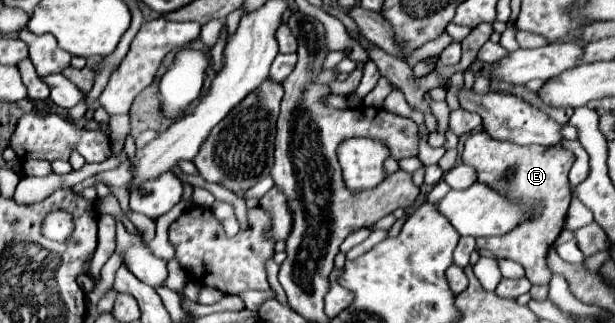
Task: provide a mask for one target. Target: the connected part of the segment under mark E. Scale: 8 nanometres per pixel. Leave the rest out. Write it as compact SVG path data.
M485 130L473 132L465 140L465 150L461 154L463 162L477 170L477 182L487 184L501 196L513 200L523 208L533 208L535 204L541 206L539 216L521 222L511 232L497 236L497 238L477 238L477 250L485 250L495 258L509 258L519 262L531 284L549 284L551 270L547 268L547 252L565 228L565 216L571 200L571 188L567 174L575 160L573 152L563 148L561 144L555 146L519 146L509 140L493 140Z

